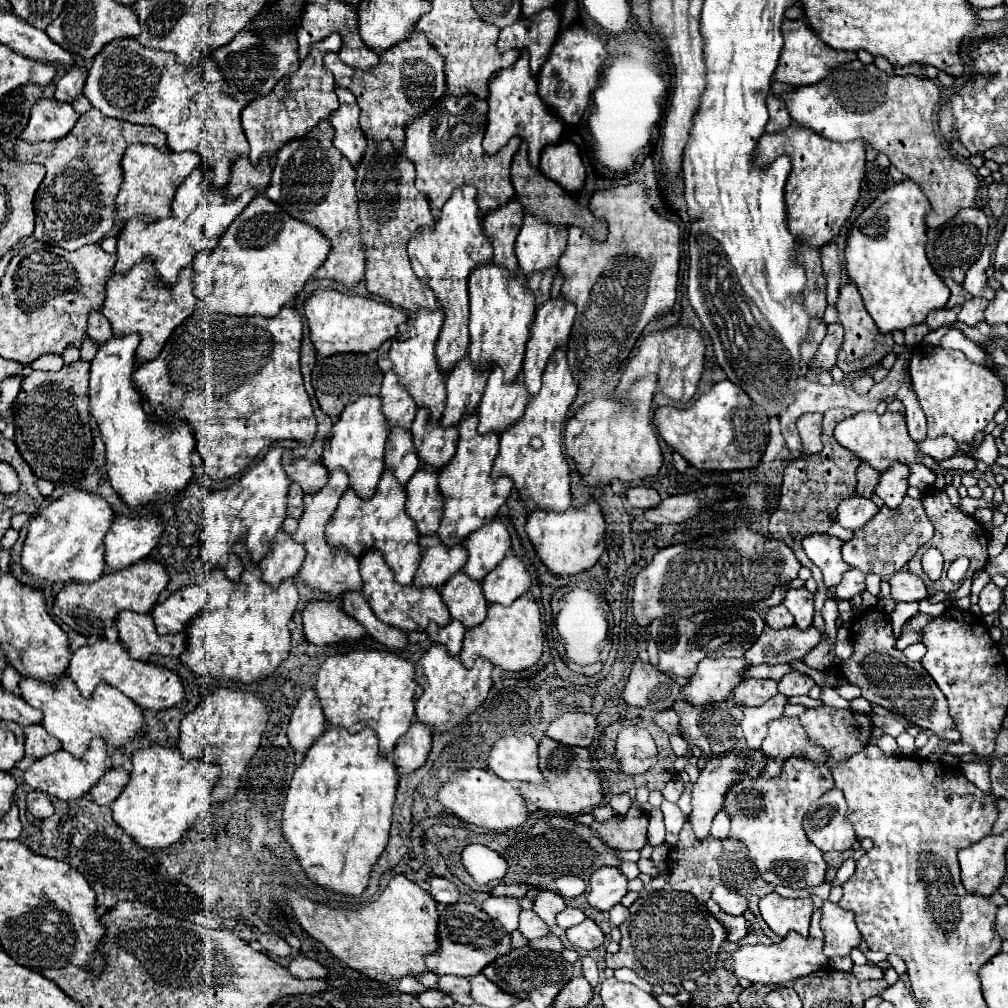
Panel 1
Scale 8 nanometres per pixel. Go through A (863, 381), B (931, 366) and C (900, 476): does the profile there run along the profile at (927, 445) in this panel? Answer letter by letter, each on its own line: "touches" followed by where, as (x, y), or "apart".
A: apart
B: touches (947, 435)
C: apart

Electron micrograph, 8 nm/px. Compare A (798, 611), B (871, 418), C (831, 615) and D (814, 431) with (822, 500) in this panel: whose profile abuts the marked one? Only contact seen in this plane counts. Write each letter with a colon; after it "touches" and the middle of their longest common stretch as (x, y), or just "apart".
A: touches (814, 609)
B: touches (848, 450)
C: touches (824, 624)
D: touches (821, 439)

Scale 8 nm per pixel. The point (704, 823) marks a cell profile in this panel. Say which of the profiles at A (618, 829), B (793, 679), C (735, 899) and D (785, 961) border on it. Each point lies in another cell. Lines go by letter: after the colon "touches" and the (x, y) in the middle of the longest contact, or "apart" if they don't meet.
A: apart
B: apart
C: apart
D: apart

